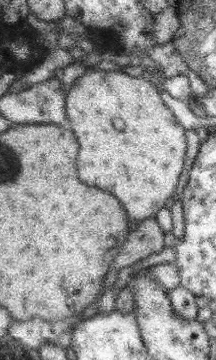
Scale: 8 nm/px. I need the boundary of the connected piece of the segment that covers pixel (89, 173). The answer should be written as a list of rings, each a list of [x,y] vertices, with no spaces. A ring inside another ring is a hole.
[[[99,68],[86,72],[68,90],[66,112],[80,144],[78,176],[82,178],[82,182],[114,194],[131,220],[141,221],[158,214],[158,211],[164,208],[166,200],[175,194],[178,178],[185,170],[186,137],[185,128],[175,119],[148,75],[134,77],[122,71]],[[114,118],[123,120],[126,128],[116,130]]]

